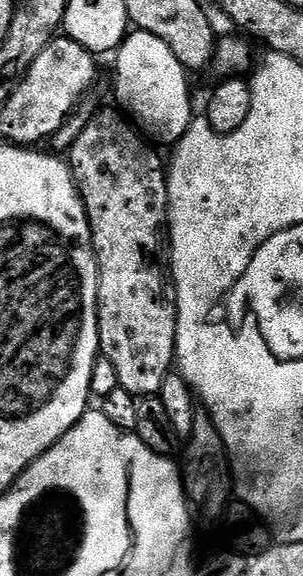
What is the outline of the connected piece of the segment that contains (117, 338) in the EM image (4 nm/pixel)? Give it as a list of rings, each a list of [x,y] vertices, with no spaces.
[[[116,107],[113,108],[89,117],[83,134],[68,149],[67,163],[89,216],[92,246],[101,275],[97,295],[100,355],[115,365],[120,388],[132,396],[144,398],[160,393],[163,382],[174,371],[177,354],[179,288],[173,283],[171,271],[169,178],[166,161],[161,161],[160,154],[152,148],[154,145],[121,117]]]

